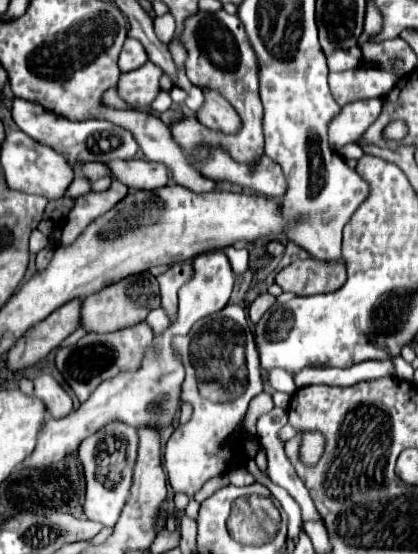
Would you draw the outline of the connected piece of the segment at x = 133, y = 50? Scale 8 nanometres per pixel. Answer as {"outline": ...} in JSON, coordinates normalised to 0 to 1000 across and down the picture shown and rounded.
{"outline":[[[301,70],[297,85],[287,92],[287,106],[282,106],[282,121],[292,132],[301,128],[321,128],[330,121],[340,121],[354,110],[354,99],[340,85],[340,78],[330,78],[325,70]]]}

